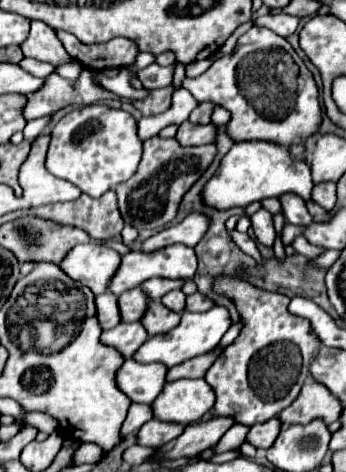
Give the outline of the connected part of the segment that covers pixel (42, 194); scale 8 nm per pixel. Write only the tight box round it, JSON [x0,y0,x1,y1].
[20,134,80,208]

